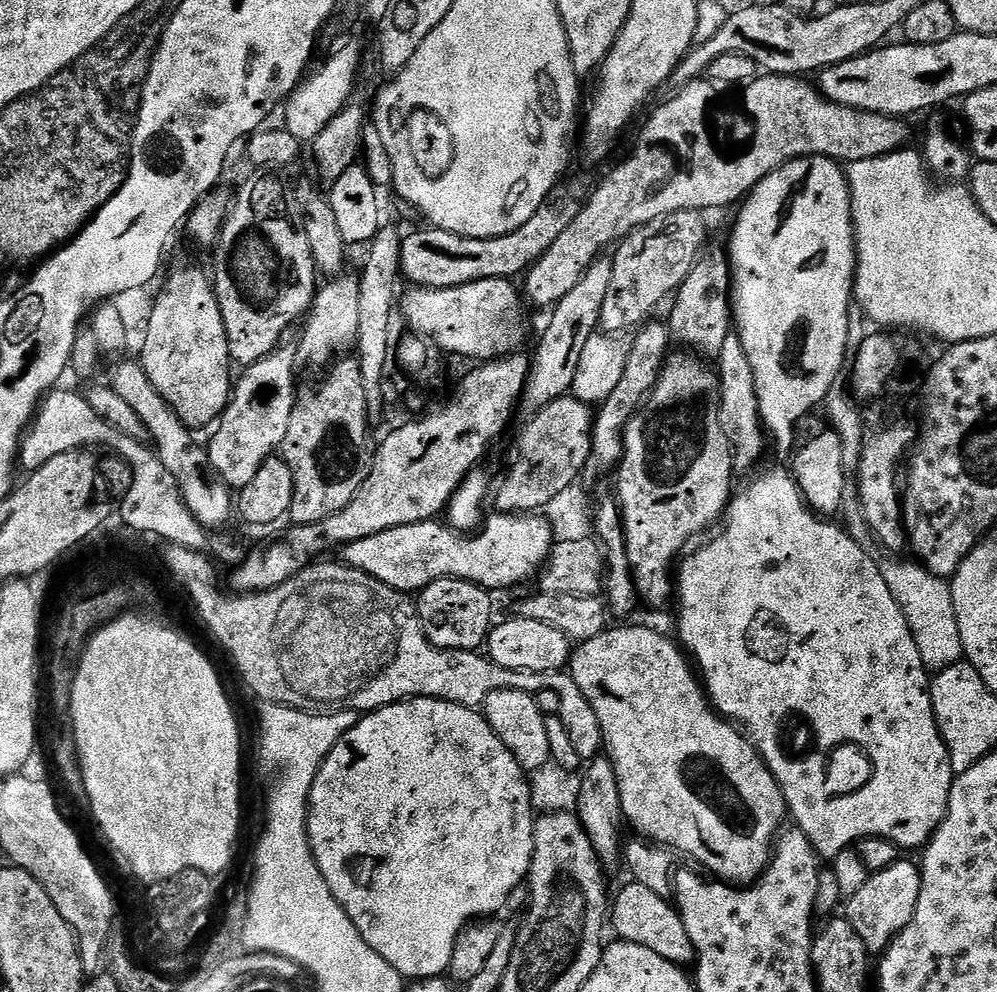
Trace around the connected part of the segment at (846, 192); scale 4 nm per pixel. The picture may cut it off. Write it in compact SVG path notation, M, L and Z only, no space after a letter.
M803 156L800 160L792 160L788 164L783 164L778 170L774 170L763 180L758 182L758 186L753 188L748 193L746 199L739 205L738 211L740 213L736 216L736 225L732 228L732 248L730 247L730 275L734 281L734 287L730 293L732 302L732 315L734 317L734 332L740 337L742 346L746 350L746 354L750 358L750 366L754 370L754 386L756 387L756 394L758 396L758 410L760 411L760 422L764 425L764 431L769 437L776 439L776 444L780 448L791 449L793 447L792 439L796 436L796 423L807 414L811 408L819 409L824 403L826 394L830 390L830 386L834 384L836 379L841 375L840 371L845 371L846 361L850 356L850 349L848 346L848 335L850 334L850 322L854 319L854 293L856 291L856 227L852 221L852 195L850 194L850 186L848 185L848 173L837 161L826 158L825 156Z

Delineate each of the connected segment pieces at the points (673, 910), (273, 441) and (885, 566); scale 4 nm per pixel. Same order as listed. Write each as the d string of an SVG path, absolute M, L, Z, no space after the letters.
M628 882L628 885L625 886L624 889L621 890L620 893L615 893L614 899L610 904L610 928L617 932L617 937L620 940L625 940L626 942L630 942L631 944L637 944L638 946L646 946L646 950L654 950L654 954L658 954L658 958L666 958L671 964L679 964L681 966L688 966L695 961L696 951L694 950L694 946L690 942L690 934L686 934L686 926L682 922L682 918L680 917L679 911L673 903L671 899L665 898L663 896L659 896L658 894L654 894L654 890L649 890L646 886L642 886L641 884L637 884L635 882Z
M277 346L272 353L258 362L247 365L239 373L232 390L232 399L215 425L212 441L207 441L208 457L221 480L233 490L250 486L254 474L262 470L267 460L283 449L290 414L296 405L297 353L285 346Z
M884 559L888 560L879 561L880 573L882 578L886 578L886 586L890 586L890 594L894 594L894 602L898 602L914 634L914 642L918 642L918 654L922 654L922 662L928 667L929 673L942 672L961 663L964 647L962 634L958 634L958 614L954 614L951 583L943 576L935 576L923 564L911 559Z

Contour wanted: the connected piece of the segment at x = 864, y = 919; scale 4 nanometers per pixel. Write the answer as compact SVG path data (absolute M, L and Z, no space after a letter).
M901 858L896 863L886 866L886 870L871 873L866 886L862 886L858 894L847 897L846 919L850 926L854 926L854 930L858 930L862 942L866 942L869 953L882 954L888 949L892 939L906 926L910 926L914 910L918 910L918 894L921 890L920 864L911 864L907 858Z

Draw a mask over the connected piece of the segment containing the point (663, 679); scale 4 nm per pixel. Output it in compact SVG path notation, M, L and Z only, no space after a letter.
M609 626L602 634L598 634L598 638L590 638L575 645L570 661L570 674L574 682L578 682L578 690L586 694L586 702L594 706L594 714L598 714L598 722L602 726L604 735L603 751L614 766L614 774L618 774L620 805L624 811L625 821L629 825L632 823L640 831L637 833L643 839L653 844L667 846L677 853L680 851L693 856L701 864L699 865L701 869L709 868L713 872L711 873L713 877L733 886L748 886L759 880L760 875L767 870L772 860L774 845L785 827L783 826L784 816L786 820L789 815L788 803L784 800L784 791L780 789L780 784L769 770L767 762L760 757L760 751L753 746L752 741L735 723L729 722L712 707L708 693L705 692L703 683L698 679L689 657L682 651L681 645L675 639L672 640L667 640L662 633L655 632L652 628Z

